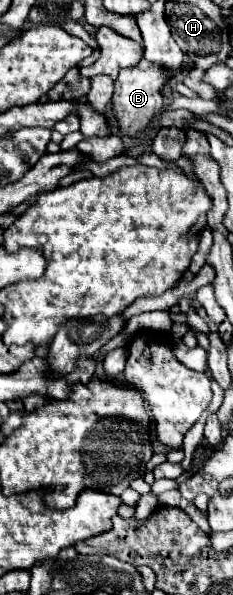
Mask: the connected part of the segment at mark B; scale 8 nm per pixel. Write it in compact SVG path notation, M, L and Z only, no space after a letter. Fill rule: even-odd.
M141 59L135 69L123 69L115 81L115 93L113 93L113 109L119 119L119 127L125 135L133 137L143 133L149 127L149 121L163 111L163 95L161 89L169 79L173 79L179 73L185 73L191 65L181 63L177 69L167 69L163 65L151 63L147 59Z

